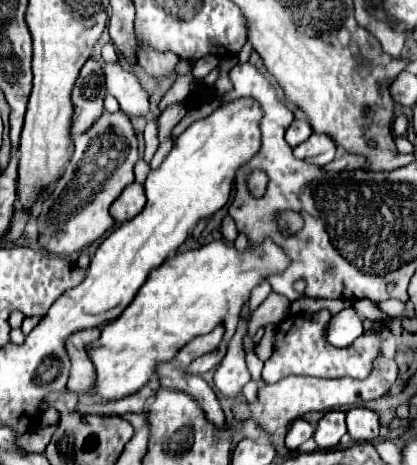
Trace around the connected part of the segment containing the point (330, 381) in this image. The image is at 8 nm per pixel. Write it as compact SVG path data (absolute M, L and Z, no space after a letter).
M378 356L374 360L372 372L364 380L354 378L310 378L310 376L286 376L274 384L262 384L258 388L258 400L256 402L236 402L232 406L234 418L240 422L252 420L256 422L264 432L268 434L282 434L286 432L286 426L290 422L302 418L302 414L308 412L326 412L332 408L342 406L354 406L358 402L368 402L382 398L390 386L398 378L398 364L386 356Z

